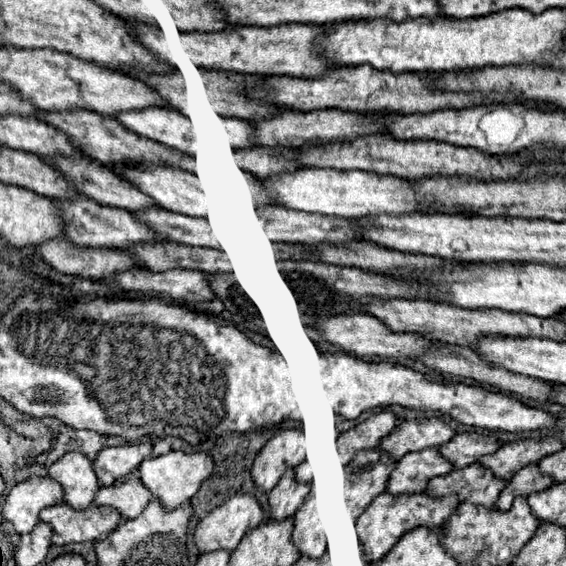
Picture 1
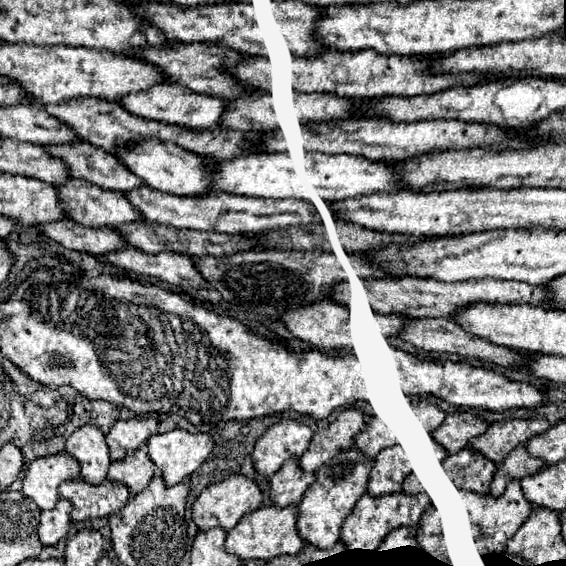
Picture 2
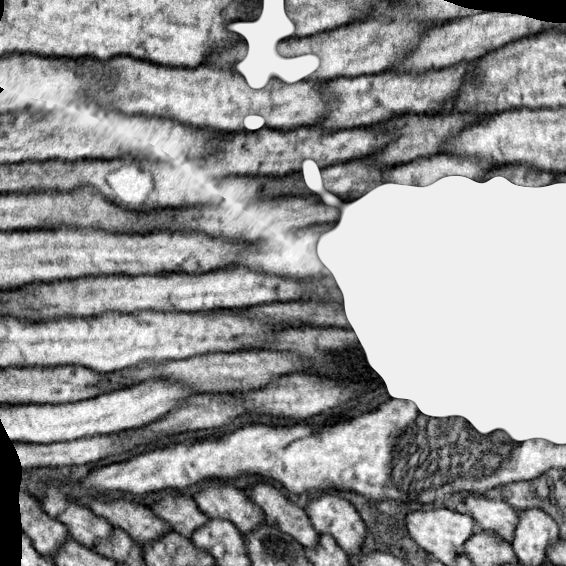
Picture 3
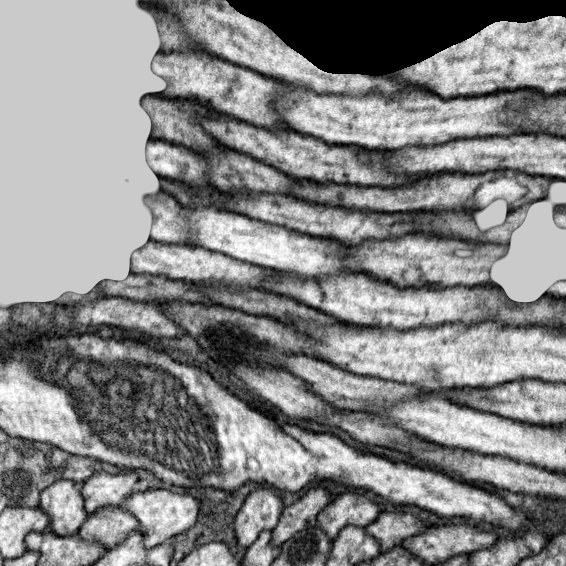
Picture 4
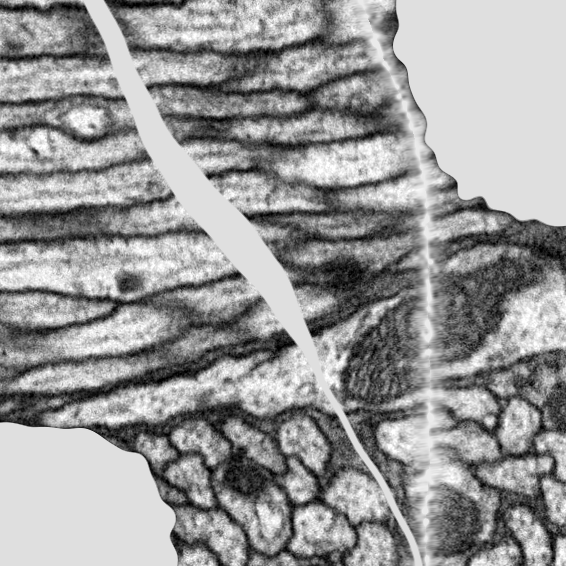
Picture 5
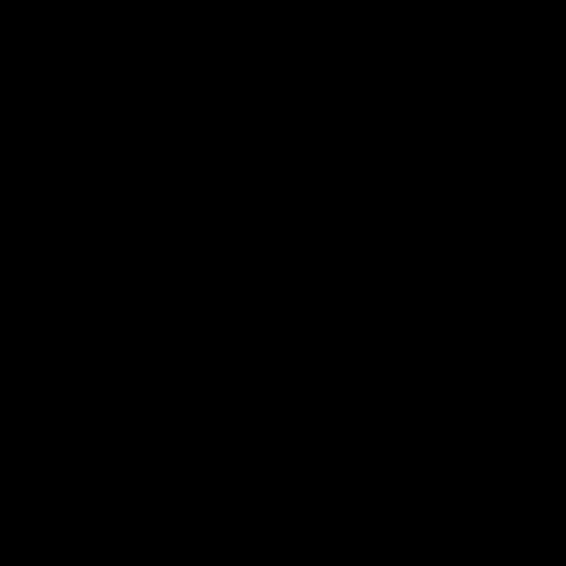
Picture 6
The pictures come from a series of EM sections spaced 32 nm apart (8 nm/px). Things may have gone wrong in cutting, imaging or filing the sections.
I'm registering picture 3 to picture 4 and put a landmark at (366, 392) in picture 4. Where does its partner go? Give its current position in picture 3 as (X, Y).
(219, 370)

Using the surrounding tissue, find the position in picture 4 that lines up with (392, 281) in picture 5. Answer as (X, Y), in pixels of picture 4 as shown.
(177, 347)

